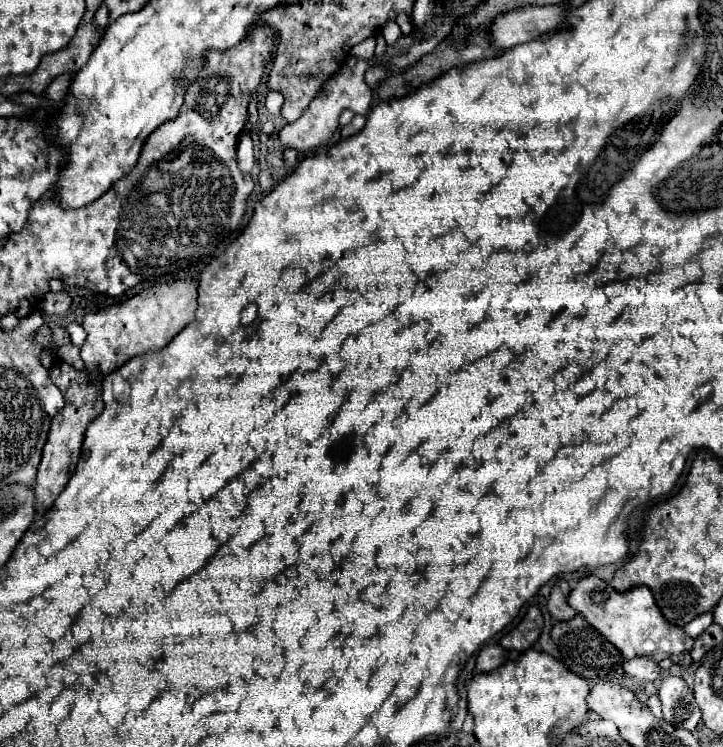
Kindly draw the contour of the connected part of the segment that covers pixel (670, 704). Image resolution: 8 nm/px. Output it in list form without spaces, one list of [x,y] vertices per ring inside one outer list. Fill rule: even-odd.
[[[668,675],[662,679],[658,697],[662,701],[664,721],[674,727],[694,731],[700,723],[700,707],[694,701],[692,689],[680,677]]]

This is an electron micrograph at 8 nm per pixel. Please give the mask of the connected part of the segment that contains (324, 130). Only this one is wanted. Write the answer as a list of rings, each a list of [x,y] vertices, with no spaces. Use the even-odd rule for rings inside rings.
[[[374,57],[372,59],[358,59],[354,67],[340,67],[324,85],[322,91],[312,99],[312,103],[308,105],[308,109],[304,111],[304,115],[286,125],[280,131],[280,143],[284,147],[294,147],[296,151],[312,151],[314,147],[322,147],[326,145],[334,131],[338,129],[338,117],[344,109],[350,109],[354,113],[366,115],[370,109],[370,101],[372,101],[372,91],[364,81],[364,73],[366,69],[370,69],[374,65]]]

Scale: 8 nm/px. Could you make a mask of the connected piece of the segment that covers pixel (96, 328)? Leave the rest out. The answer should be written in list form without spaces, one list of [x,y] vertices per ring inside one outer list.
[[[182,279],[174,283],[158,283],[154,287],[142,289],[138,295],[84,315],[82,327],[86,331],[86,341],[80,347],[80,357],[90,375],[108,375],[118,369],[128,359],[158,351],[172,341],[178,331],[182,331],[196,313],[196,283],[192,279]]]

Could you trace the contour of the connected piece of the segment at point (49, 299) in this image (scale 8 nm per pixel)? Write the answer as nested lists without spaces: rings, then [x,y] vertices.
[[[48,291],[42,297],[42,313],[48,315],[62,315],[70,309],[70,305],[72,305],[72,295],[68,291],[58,291],[58,293]]]

